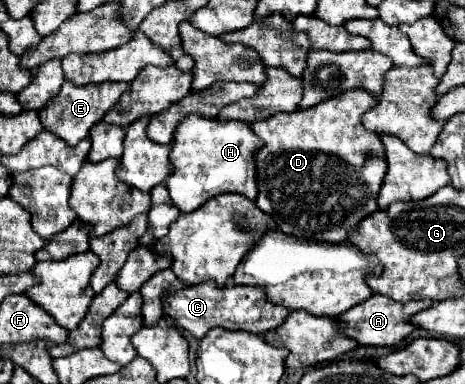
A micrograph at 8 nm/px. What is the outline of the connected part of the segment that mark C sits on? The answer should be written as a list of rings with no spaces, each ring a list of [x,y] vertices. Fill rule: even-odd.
[[[203,282],[197,286],[187,286],[179,292],[167,294],[167,314],[175,320],[177,326],[185,328],[187,332],[191,332],[197,340],[201,340],[211,328],[221,326],[225,330],[247,330],[247,332],[255,332],[255,334],[265,334],[271,332],[273,328],[279,328],[285,320],[285,316],[289,316],[289,308],[273,304],[265,290],[259,286],[227,286],[227,288],[219,288],[213,282]]]

